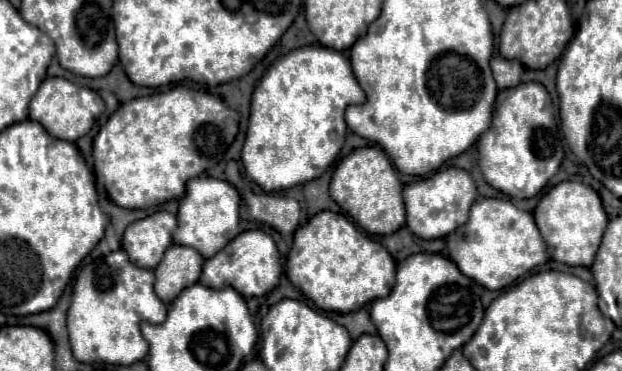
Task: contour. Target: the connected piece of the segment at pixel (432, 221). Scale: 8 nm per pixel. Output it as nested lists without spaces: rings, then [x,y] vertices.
[[[446,167],[432,173],[426,179],[414,181],[404,187],[406,203],[406,227],[422,239],[440,239],[462,227],[468,219],[470,205],[476,199],[476,185],[468,171],[460,167]]]

